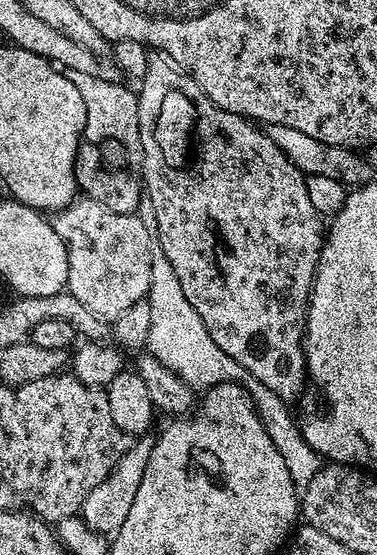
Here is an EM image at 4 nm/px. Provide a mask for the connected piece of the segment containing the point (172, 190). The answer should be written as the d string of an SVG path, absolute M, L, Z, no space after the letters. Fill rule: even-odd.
M163 54L149 55L148 69L144 79L138 84L138 130L142 134L142 154L138 158L139 175L146 193L146 204L152 207L152 216L156 219L155 235L170 266L174 266L174 274L178 274L178 283L182 286L182 294L186 294L186 302L190 302L194 310L198 310L198 318L202 318L206 330L210 330L210 338L214 338L214 342L218 342L218 346L226 350L226 354L230 354L230 358L234 358L238 366L245 368L250 376L258 378L258 382L262 382L266 390L274 390L278 398L293 402L292 400L299 398L304 380L306 384L309 379L308 359L304 356L304 322L308 319L308 302L312 298L312 283L316 280L316 263L320 261L320 249L326 239L325 225L320 225L322 217L306 194L304 173L298 171L294 162L290 162L290 158L286 158L286 154L282 154L282 150L278 150L274 142L270 142L261 127L210 102L198 82L194 82L187 72L177 68Z

